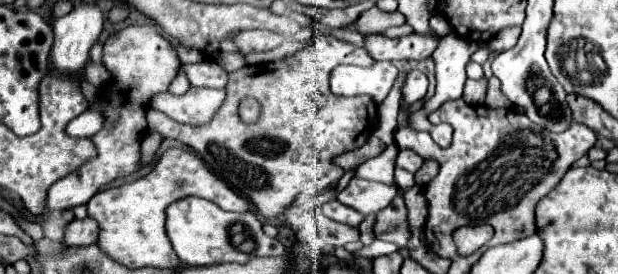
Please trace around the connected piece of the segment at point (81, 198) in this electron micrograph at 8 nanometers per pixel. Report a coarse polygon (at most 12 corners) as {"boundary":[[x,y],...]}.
{"boundary":[[152,23],[104,43],[98,155],[48,189],[84,205],[140,169],[146,106],[180,69]]}

